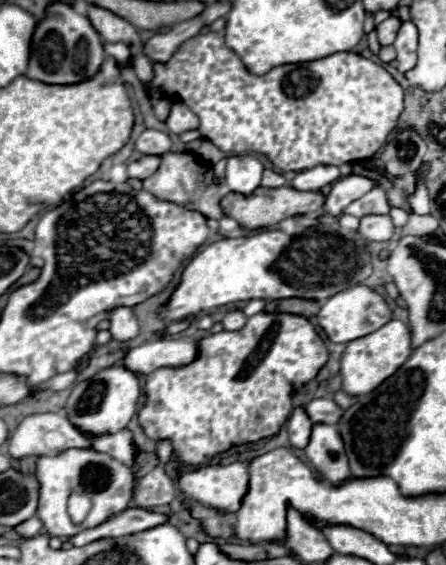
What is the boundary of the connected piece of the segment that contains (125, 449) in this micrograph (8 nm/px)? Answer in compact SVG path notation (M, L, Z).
M129 429L117 431L117 433L107 433L107 435L85 435L95 451L103 451L109 453L111 457L119 459L125 465L131 465L135 459L135 443L133 443L133 435Z

